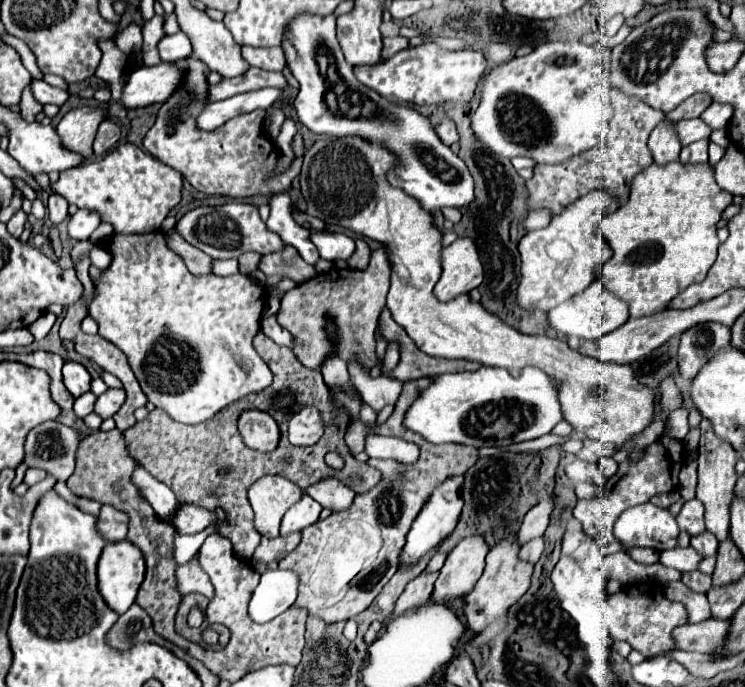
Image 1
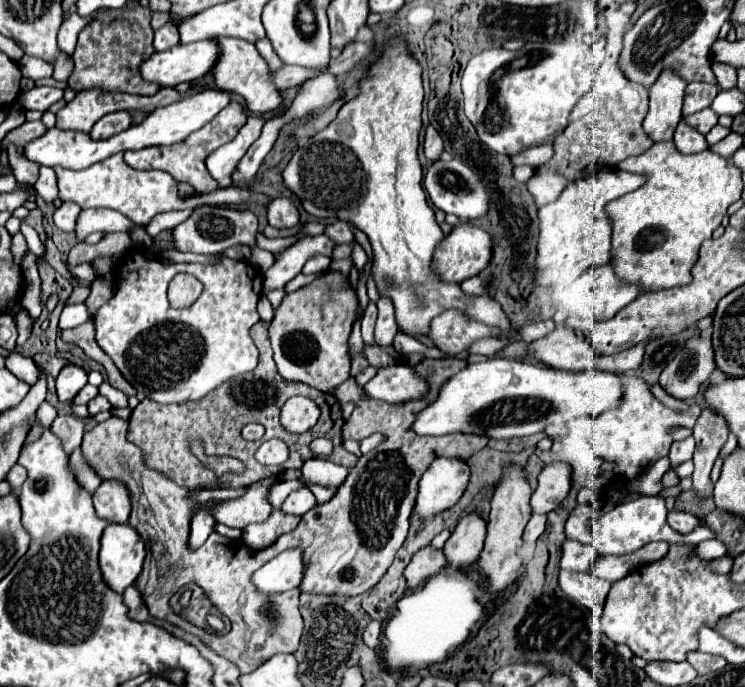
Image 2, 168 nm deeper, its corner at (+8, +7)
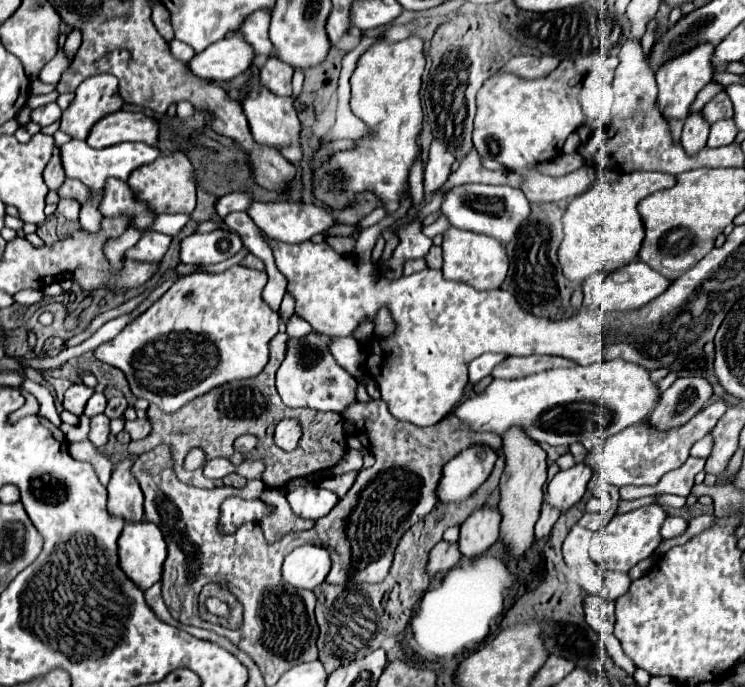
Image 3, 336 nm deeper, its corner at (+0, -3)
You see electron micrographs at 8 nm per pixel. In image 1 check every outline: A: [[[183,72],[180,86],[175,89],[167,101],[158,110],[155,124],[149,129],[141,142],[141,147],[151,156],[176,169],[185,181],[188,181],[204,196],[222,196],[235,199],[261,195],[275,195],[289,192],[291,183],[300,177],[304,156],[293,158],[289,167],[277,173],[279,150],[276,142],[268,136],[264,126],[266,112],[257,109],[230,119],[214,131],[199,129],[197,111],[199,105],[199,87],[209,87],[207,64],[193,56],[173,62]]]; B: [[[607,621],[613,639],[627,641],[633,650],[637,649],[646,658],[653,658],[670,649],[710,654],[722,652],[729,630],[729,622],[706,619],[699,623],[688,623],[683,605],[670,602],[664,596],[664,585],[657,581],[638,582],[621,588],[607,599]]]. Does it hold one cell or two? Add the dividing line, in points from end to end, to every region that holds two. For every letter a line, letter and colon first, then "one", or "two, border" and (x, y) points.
A: one
B: two, border (687, 622), (679, 624), (671, 632), (671, 638), (676, 647)

